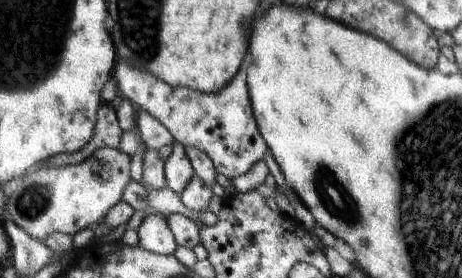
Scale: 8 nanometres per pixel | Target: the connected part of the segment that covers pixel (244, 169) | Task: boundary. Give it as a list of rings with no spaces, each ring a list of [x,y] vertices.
[[[120,61],[112,79],[122,99],[126,98],[136,108],[152,114],[184,148],[202,150],[216,172],[232,180],[246,174],[269,151],[254,120],[246,76],[246,68],[241,66],[222,92],[202,94],[182,86],[169,86],[156,76],[130,68],[128,62]]]

